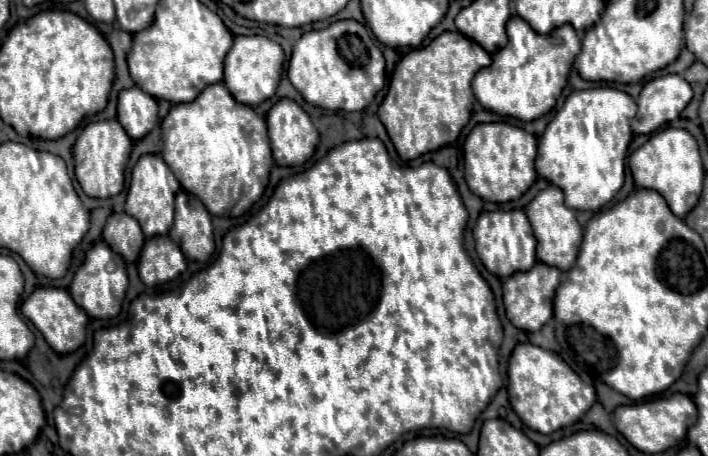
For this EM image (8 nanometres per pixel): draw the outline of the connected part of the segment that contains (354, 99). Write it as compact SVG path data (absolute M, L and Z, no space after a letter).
M339 20L323 30L305 32L293 46L289 80L307 104L327 110L359 112L385 86L385 58L367 28L355 20Z

